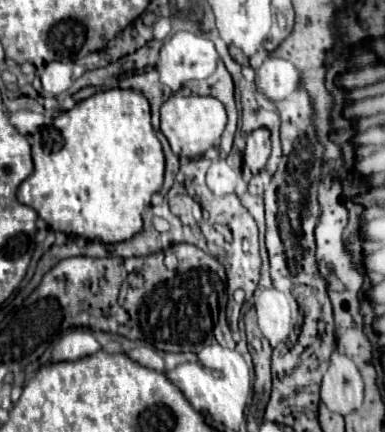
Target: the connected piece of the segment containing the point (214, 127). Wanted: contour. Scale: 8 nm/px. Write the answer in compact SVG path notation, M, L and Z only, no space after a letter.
M171 95L161 105L161 131L167 137L173 153L177 149L179 155L185 155L185 157L199 157L199 155L203 155L209 147L213 147L217 143L217 139L221 137L225 125L227 125L225 107L215 97Z

